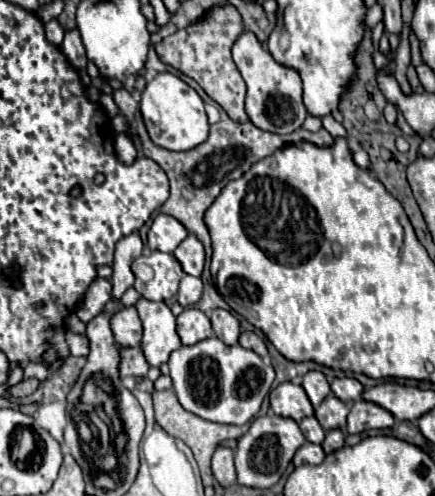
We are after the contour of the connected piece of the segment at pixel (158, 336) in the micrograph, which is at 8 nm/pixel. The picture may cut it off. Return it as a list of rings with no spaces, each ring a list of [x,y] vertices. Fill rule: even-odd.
[[[139,299],[135,309],[143,321],[143,343],[141,349],[149,365],[159,367],[169,361],[169,355],[183,347],[175,329],[175,315],[165,303],[153,303]]]

